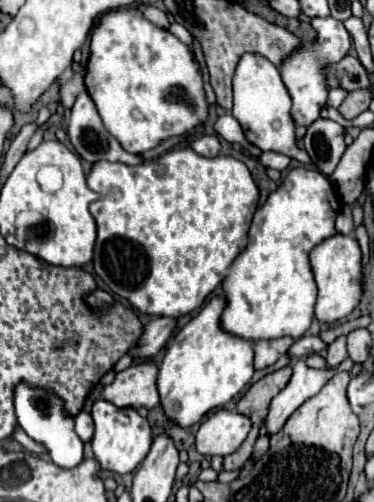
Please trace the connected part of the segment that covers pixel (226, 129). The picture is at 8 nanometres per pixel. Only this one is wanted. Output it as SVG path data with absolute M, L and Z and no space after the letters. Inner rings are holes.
M222 115L222 117L218 117L214 129L216 129L218 136L226 139L226 141L230 141L230 143L239 143L254 157L260 156L261 150L248 142L242 131L242 127L240 127L240 123L238 123L232 115Z

